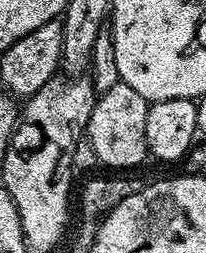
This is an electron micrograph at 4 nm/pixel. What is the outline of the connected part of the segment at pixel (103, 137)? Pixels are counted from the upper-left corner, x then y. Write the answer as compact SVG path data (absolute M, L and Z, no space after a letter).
M120 82L111 89L100 92L95 109L91 109L91 121L85 135L93 155L105 167L137 167L149 155L147 145L147 113L150 103L131 85Z

